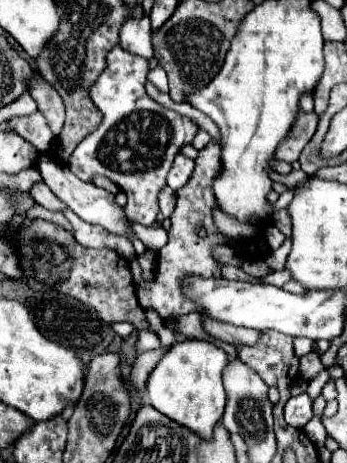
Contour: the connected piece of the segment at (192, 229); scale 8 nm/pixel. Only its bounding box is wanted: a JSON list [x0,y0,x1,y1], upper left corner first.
[136,140,232,318]

